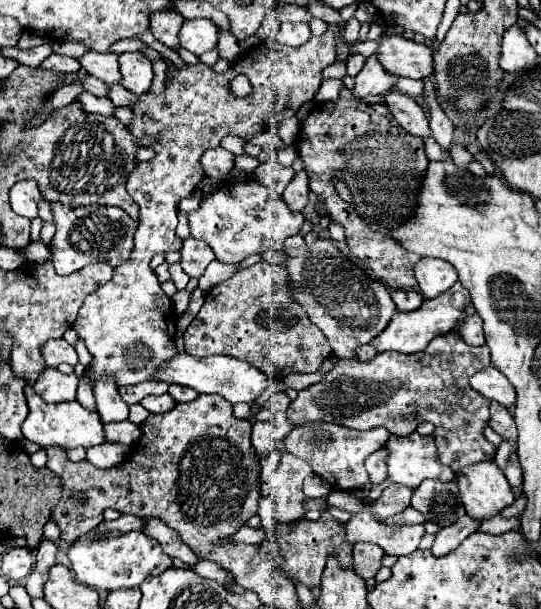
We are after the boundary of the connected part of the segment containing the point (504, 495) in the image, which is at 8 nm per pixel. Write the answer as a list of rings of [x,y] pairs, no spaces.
[[[495,462],[469,466],[457,480],[463,506],[471,518],[487,520],[515,502],[511,486]]]

